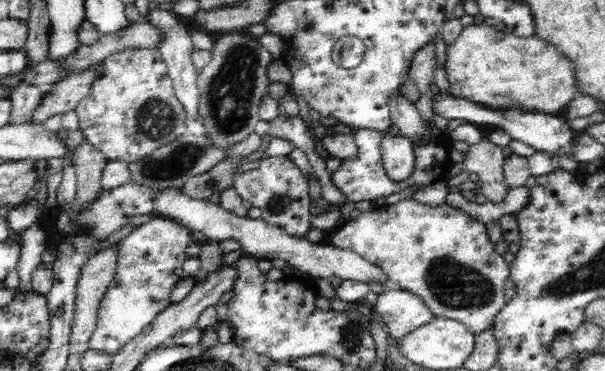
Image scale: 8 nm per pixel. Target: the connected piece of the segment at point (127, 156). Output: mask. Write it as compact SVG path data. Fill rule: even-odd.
M158 48L125 49L112 53L96 68L89 94L75 107L79 128L90 145L109 161L122 161L130 165L148 157L152 151L186 134L187 113L177 98L166 62Z

